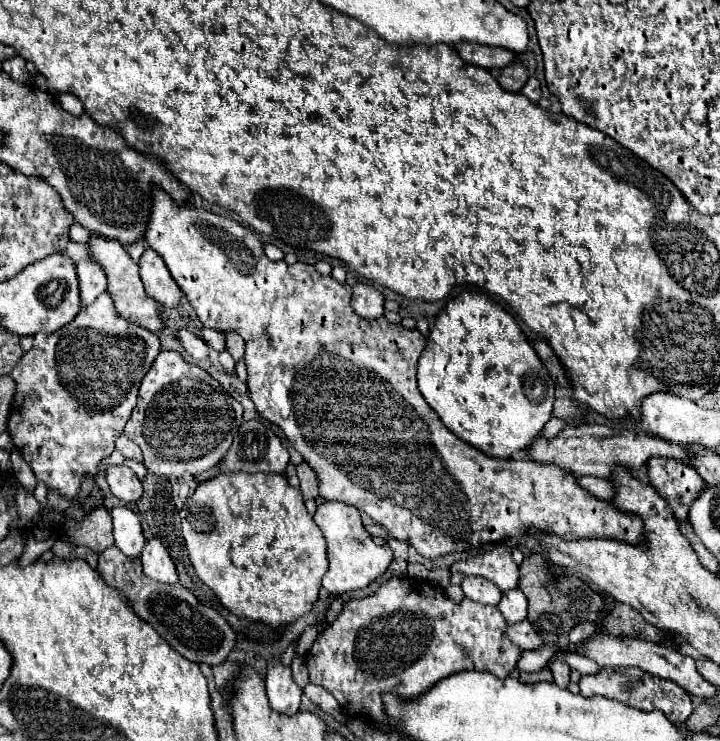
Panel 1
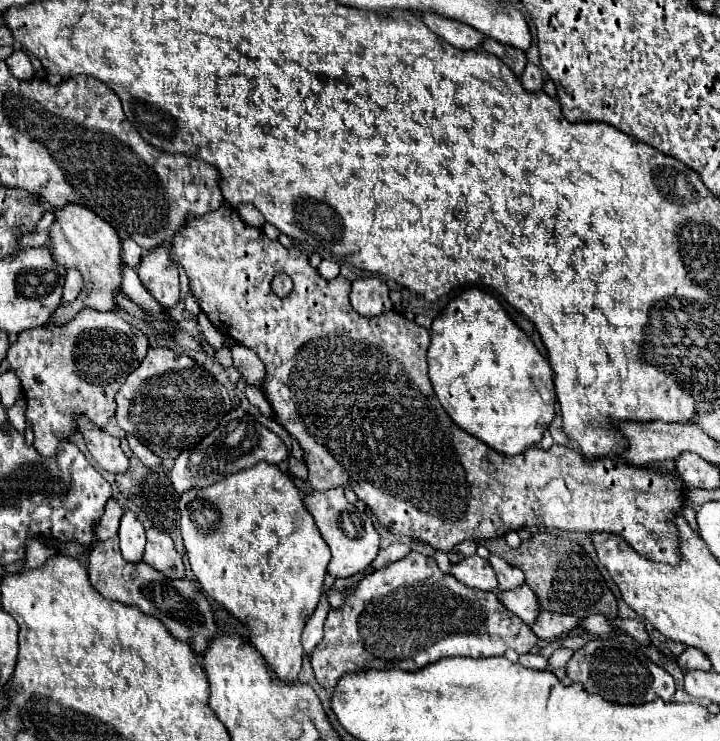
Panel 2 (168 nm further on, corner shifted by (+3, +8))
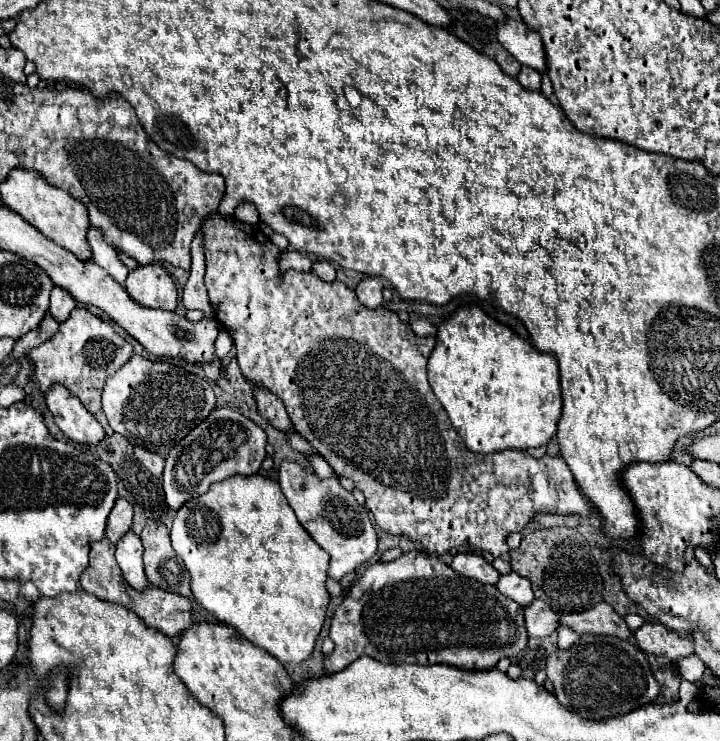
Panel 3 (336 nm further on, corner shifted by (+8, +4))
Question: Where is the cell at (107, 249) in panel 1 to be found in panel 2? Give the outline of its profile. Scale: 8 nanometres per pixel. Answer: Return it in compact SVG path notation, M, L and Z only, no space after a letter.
M65 204L63 208L53 208L55 222L49 226L49 250L53 254L53 260L61 264L65 270L75 268L83 276L83 290L79 292L77 300L71 304L59 304L57 312L53 312L53 320L49 320L49 326L61 326L69 324L73 316L77 316L79 310L83 308L95 308L101 312L109 312L117 308L113 292L121 290L121 240L113 226L109 226L103 218L99 218L91 208L83 204Z

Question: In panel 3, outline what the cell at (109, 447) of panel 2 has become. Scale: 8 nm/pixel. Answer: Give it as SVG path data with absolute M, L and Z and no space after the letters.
M52 386L46 396L46 404L58 428L66 434L68 440L76 444L96 446L106 438L102 424L64 386Z

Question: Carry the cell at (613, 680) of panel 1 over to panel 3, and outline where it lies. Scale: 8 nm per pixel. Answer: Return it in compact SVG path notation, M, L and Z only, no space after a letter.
M580 636L578 644L568 652L558 650L548 656L546 672L560 704L592 720L628 714L634 708L654 702L660 694L660 684L652 674L646 654L634 644L634 640L614 636Z

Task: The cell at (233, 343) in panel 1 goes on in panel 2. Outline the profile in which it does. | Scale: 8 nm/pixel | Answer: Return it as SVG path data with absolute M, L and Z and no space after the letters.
M235 344L235 346L231 348L231 352L233 352L233 366L241 372L243 380L245 380L249 386L253 386L253 388L263 390L265 366L263 366L263 362L259 360L259 356L257 356L253 350L245 348L243 344Z

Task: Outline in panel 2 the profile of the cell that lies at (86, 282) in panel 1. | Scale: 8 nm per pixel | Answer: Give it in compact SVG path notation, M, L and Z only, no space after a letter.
M67 270L65 274L65 286L63 286L63 302L73 302L77 294L81 292L81 274L75 270Z

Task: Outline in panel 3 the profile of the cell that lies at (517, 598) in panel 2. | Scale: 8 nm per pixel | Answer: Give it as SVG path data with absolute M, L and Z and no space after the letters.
M534 600L524 606L524 620L528 636L550 636L558 628L558 614L554 614L544 600Z

